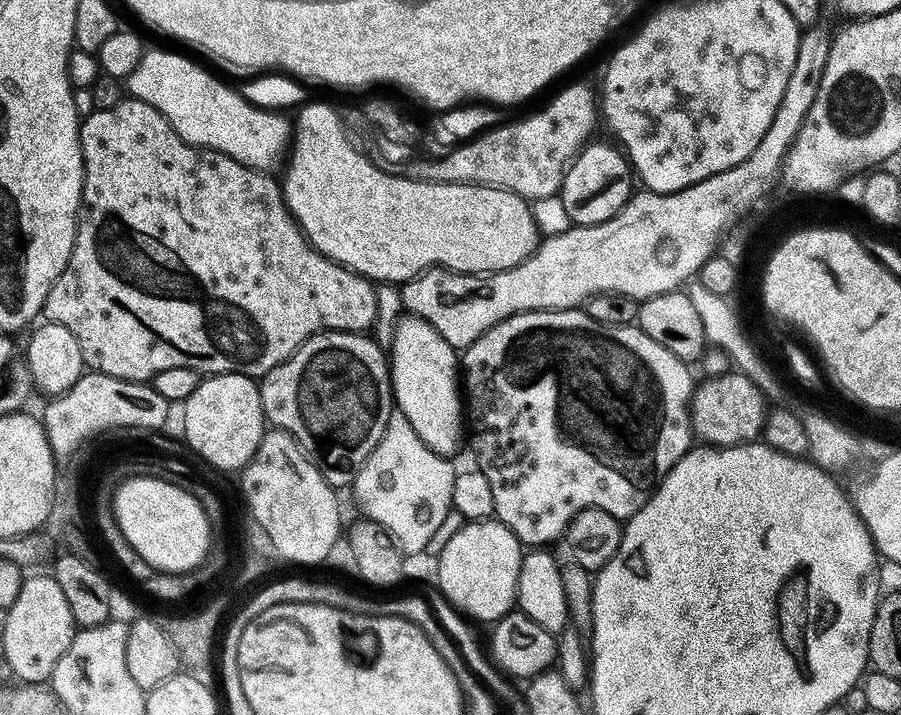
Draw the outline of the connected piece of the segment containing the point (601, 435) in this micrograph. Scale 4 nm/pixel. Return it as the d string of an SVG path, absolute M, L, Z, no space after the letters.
M580 308L523 312L486 330L482 338L463 349L462 392L466 397L466 420L469 425L472 423L472 444L480 451L479 469L486 474L486 482L490 482L490 491L494 494L495 519L506 525L524 546L552 546L548 544L558 538L560 540L573 518L587 508L604 510L621 522L627 521L651 498L664 475L693 447L690 409L694 379L688 368L691 367L685 361L670 354L666 346L658 346L658 342L654 342L654 338L647 336L639 326L606 326L602 322L594 322L594 318L587 316Z

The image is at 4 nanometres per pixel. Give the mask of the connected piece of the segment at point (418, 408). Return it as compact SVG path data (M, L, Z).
M408 314L398 321L395 338L390 347L389 367L397 409L414 427L414 432L426 442L428 449L434 450L439 456L453 457L462 442L462 426L464 427L457 349L442 339L428 322L419 316Z

